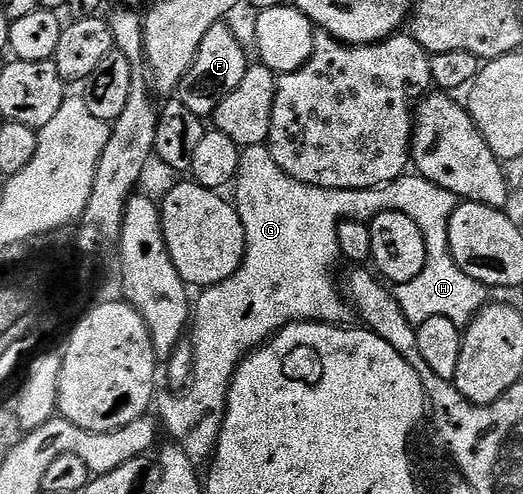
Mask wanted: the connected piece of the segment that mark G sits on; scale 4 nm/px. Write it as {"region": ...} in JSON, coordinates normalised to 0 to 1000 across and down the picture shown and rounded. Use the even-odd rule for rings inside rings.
{"region":[[[512,296],[470,298],[461,310],[461,332],[453,344],[449,364],[449,381],[453,379],[453,403],[449,401],[449,417],[457,439],[465,447],[465,472],[468,474],[468,524],[457,536],[457,545],[442,561],[434,561],[434,569],[419,569],[409,581],[394,581],[382,591],[384,597],[375,599],[373,619],[365,630],[365,692],[369,696],[369,753],[361,765],[358,781],[344,796],[323,796],[331,800],[302,798],[296,808],[298,846],[304,850],[306,862],[325,881],[329,895],[337,903],[350,909],[350,917],[358,917],[361,931],[371,941],[392,941],[402,935],[403,923],[415,911],[415,895],[419,893],[419,877],[426,868],[426,852],[430,850],[430,822],[434,822],[434,804],[438,802],[438,781],[446,769],[446,757],[451,755],[453,743],[468,727],[478,711],[491,709],[501,694],[522,684],[530,672],[543,662],[554,662],[558,654],[635,654],[639,658],[662,652],[660,646],[669,623],[650,589],[641,577],[635,553],[642,532],[648,532],[650,508],[646,504],[646,455],[654,443],[686,443],[692,447],[709,447],[727,427],[769,427],[778,439],[786,439],[786,447],[803,451],[809,480],[816,476],[853,476],[859,470],[859,449],[866,437],[866,427],[874,421],[876,401],[864,395],[855,383],[847,383],[839,374],[832,374],[824,366],[816,366],[807,354],[795,350],[776,350],[765,354],[755,366],[734,370],[732,374],[717,374],[709,383],[679,383],[665,387],[663,383],[625,383],[623,379],[597,379],[585,370],[564,366],[541,342],[533,342],[533,334],[514,314]]]}

